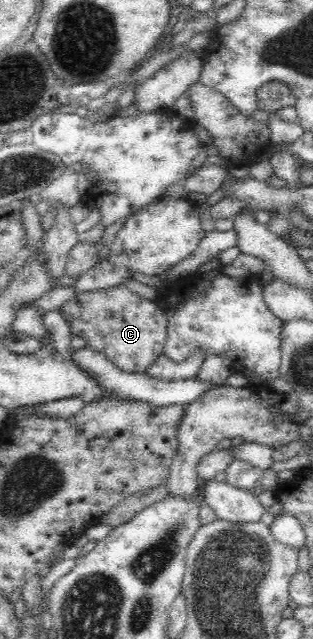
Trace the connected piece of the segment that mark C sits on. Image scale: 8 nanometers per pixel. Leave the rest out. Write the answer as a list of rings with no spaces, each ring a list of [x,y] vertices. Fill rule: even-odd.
[[[109,287],[93,292],[79,292],[61,307],[70,321],[74,335],[87,340],[87,347],[105,354],[123,371],[145,373],[163,353],[167,340],[167,317],[147,298],[128,291],[125,287]]]

